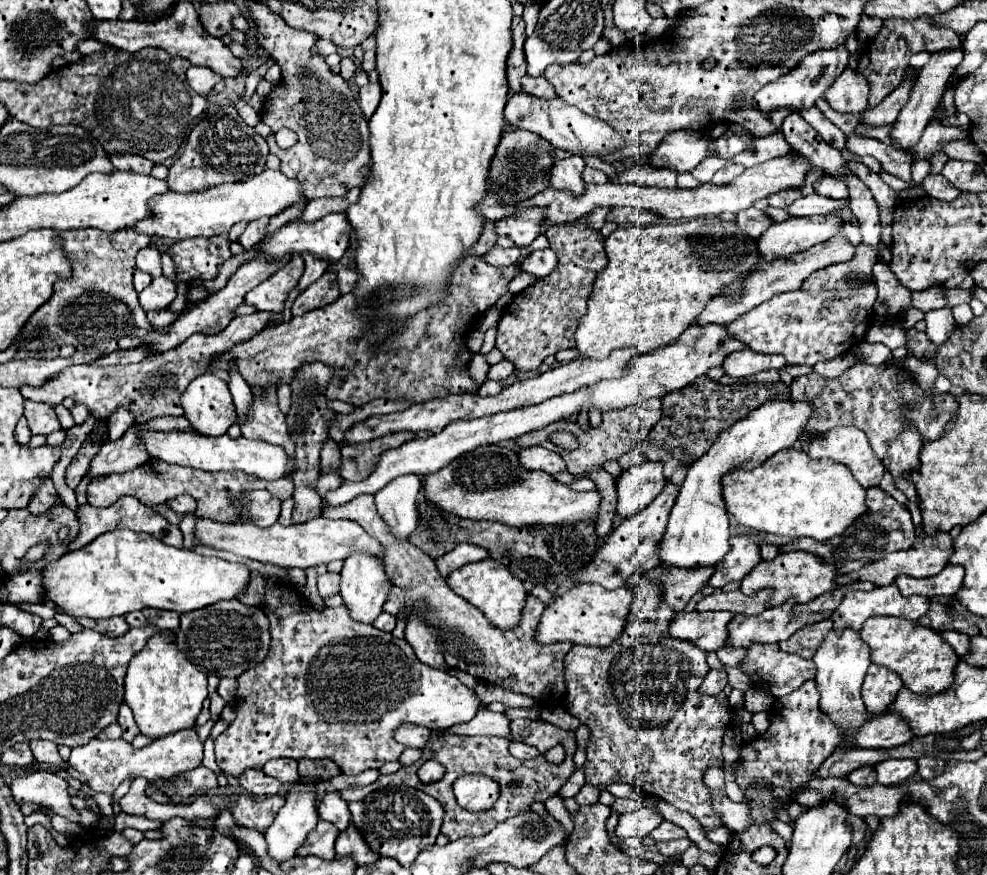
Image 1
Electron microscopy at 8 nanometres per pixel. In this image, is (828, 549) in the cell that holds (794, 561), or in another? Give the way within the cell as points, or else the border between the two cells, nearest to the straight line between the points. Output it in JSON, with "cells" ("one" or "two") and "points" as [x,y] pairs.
{"cells":"two","points":[[785,550],[804,550],[807,552],[815,553],[822,561],[828,561],[828,563],[834,564],[835,568],[838,569],[841,577]]}

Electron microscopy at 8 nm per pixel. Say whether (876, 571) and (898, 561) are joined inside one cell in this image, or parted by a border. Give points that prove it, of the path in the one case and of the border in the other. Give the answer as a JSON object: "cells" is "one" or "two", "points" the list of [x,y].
{"cells":"one","points":[[887,567]]}

